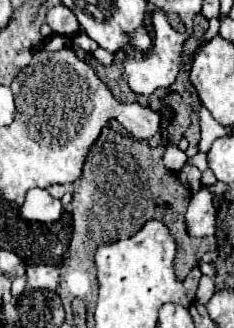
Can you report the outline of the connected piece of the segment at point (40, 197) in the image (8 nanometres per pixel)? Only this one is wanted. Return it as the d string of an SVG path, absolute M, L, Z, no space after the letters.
M31 188L31 192L25 196L25 202L19 206L21 218L33 222L55 222L61 218L61 212L61 200L53 198L45 188Z

